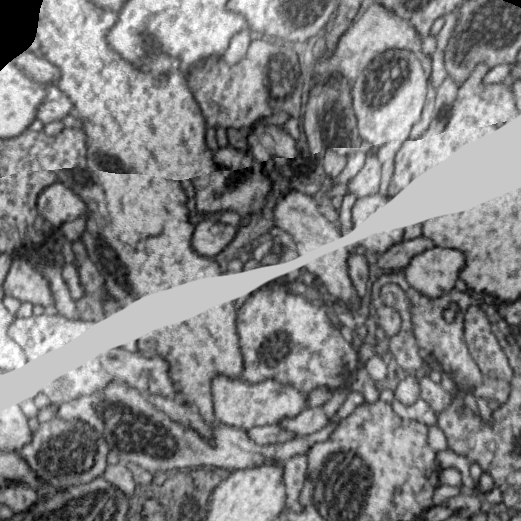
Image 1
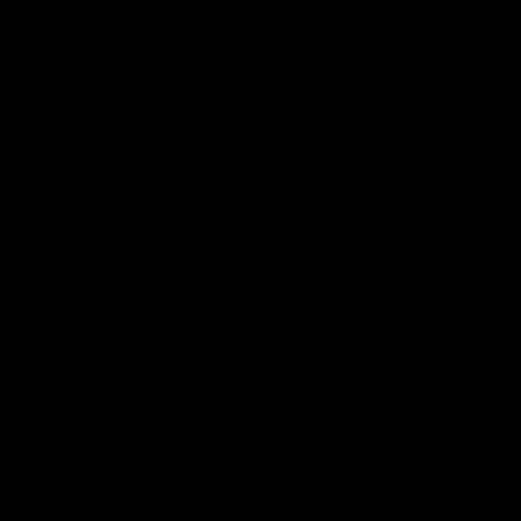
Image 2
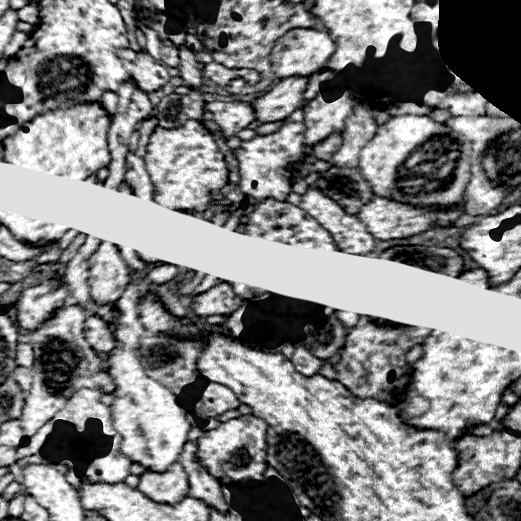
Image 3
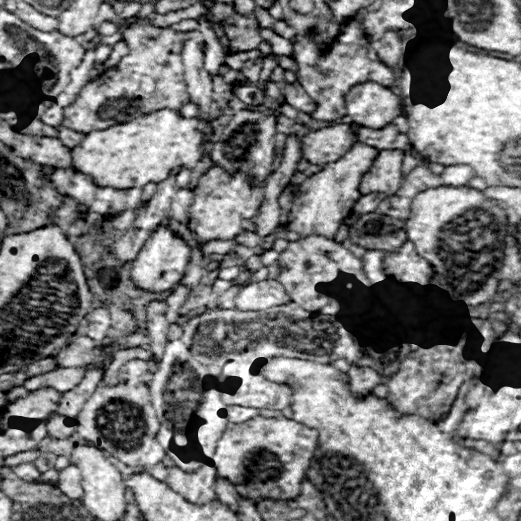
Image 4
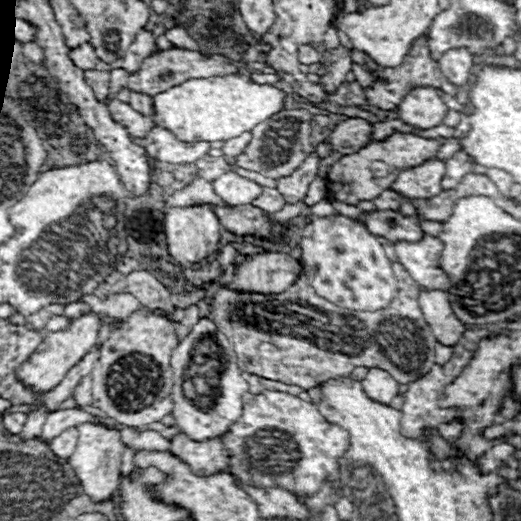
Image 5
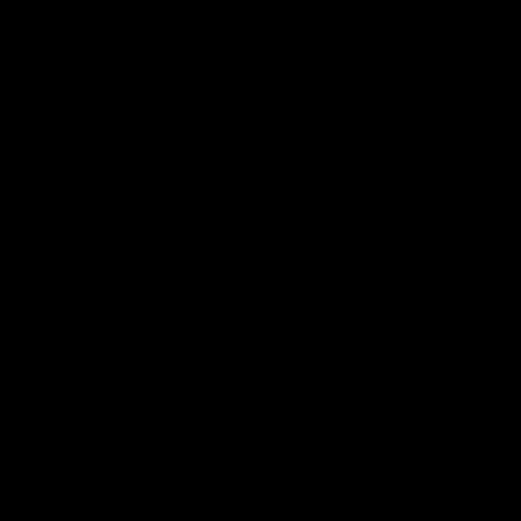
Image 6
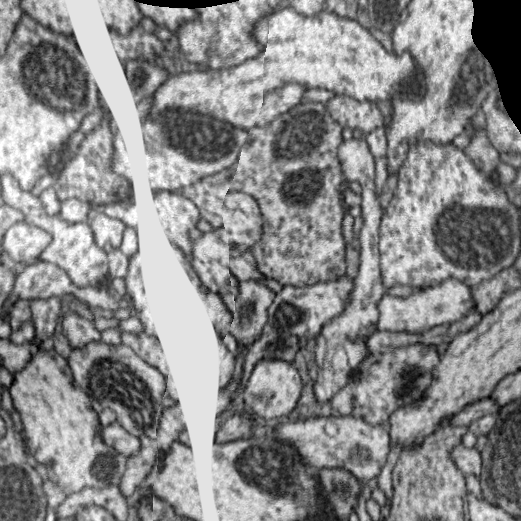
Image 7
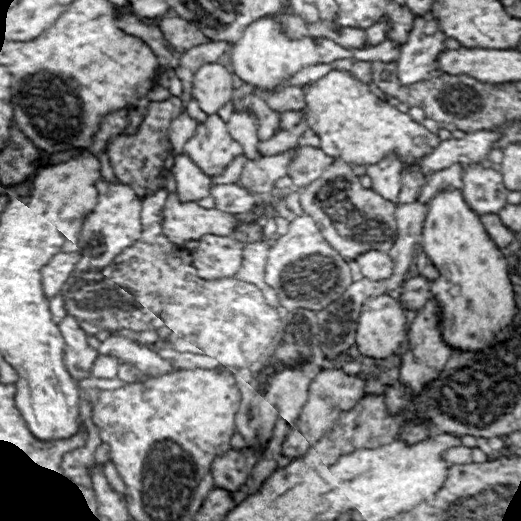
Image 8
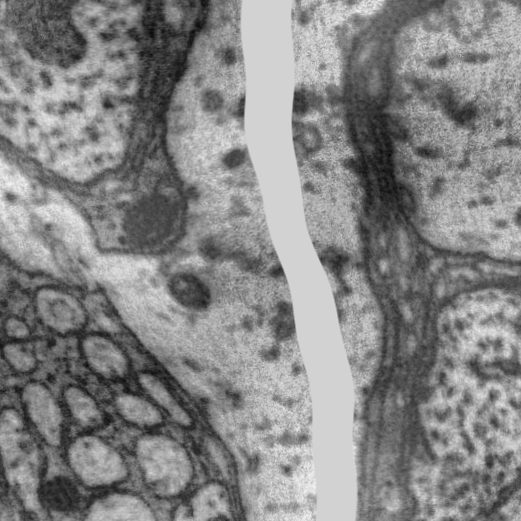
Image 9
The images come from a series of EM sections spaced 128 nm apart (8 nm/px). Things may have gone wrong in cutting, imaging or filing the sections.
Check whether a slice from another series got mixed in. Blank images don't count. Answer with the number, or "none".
9

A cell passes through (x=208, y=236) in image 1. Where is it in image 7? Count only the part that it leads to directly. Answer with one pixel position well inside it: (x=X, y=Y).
(x=305, y=309)

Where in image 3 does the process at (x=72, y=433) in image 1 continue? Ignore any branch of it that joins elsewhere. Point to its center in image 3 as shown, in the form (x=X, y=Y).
(x=8, y=403)

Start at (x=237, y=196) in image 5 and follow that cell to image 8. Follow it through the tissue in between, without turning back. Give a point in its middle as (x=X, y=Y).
(x=373, y=265)

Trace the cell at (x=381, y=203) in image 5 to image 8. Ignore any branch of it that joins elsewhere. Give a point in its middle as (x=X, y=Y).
(x=231, y=198)

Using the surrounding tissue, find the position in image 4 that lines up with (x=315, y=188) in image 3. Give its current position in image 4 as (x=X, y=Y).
(x=365, y=231)

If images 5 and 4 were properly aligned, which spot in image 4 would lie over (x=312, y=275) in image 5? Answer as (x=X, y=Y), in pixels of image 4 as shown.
(x=285, y=290)

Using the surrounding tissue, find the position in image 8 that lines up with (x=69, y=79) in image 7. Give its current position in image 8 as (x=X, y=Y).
(x=51, y=112)

